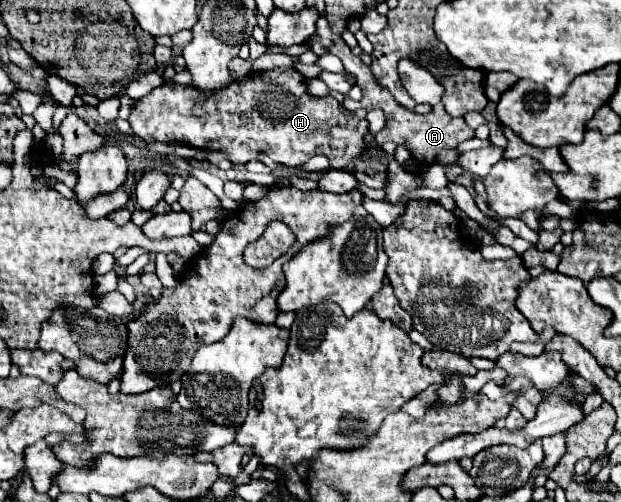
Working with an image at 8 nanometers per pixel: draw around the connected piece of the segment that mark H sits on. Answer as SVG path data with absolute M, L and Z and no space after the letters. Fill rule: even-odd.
M275 68L267 72L253 72L239 82L231 82L219 94L209 96L205 102L199 100L199 94L191 86L181 84L163 84L153 88L147 96L139 98L131 108L129 124L133 134L145 142L185 142L203 150L223 150L233 164L245 164L257 158L257 152L267 152L275 162L283 166L303 166L315 154L325 154L331 160L333 168L345 168L355 156L365 150L363 136L367 130L367 120L345 116L339 110L339 102L333 96L313 98L305 92L303 76L295 68ZM291 84L299 84L299 96L291 92Z

